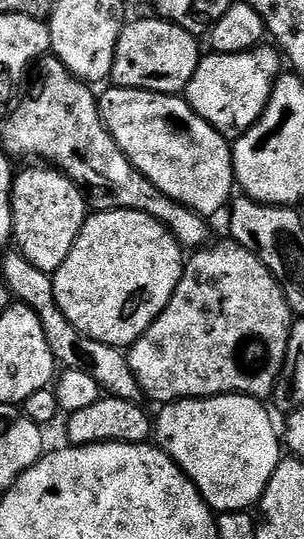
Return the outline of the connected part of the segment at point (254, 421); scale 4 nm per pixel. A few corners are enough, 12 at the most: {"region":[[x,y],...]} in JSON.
{"region":[[257,397],[172,401],[152,433],[219,514],[283,460]]}

